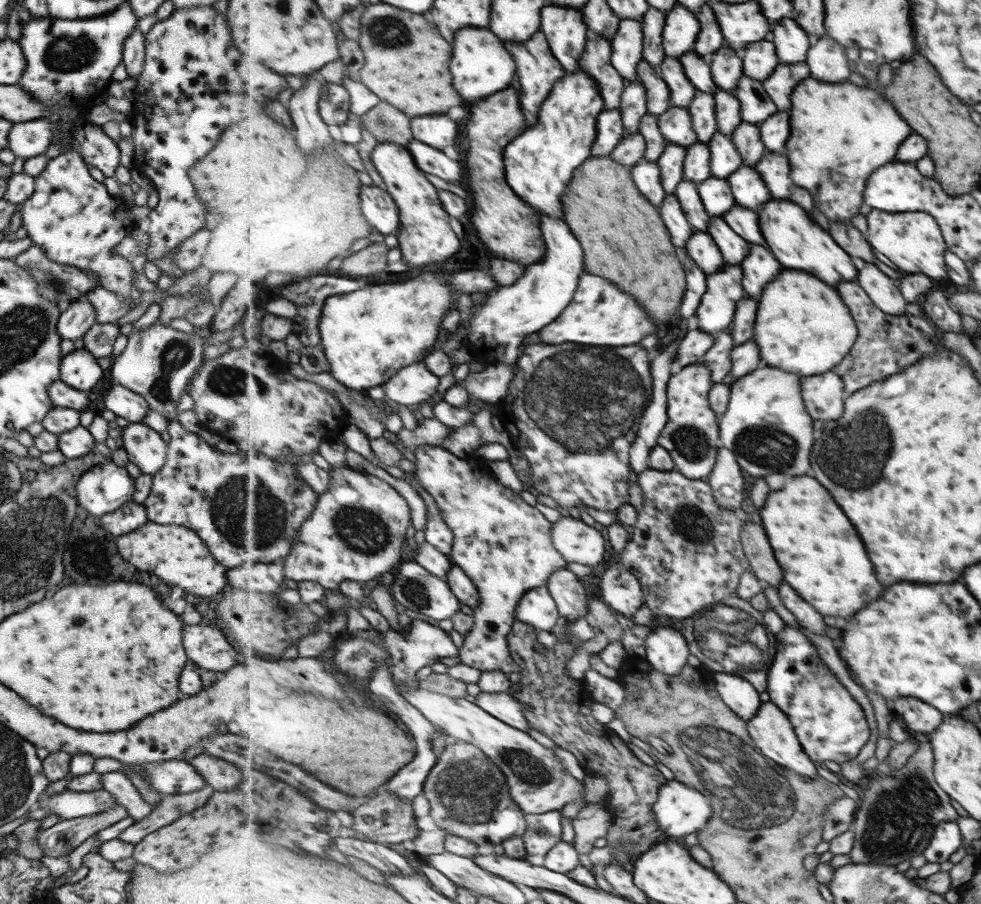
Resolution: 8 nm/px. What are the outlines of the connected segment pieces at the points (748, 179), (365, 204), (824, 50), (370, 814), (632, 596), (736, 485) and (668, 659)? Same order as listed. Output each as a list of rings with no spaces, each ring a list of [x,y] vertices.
[[[743,166],[727,178],[737,204],[753,212],[773,200],[761,173],[752,166]]]
[[[377,186],[361,188],[361,204],[365,218],[381,234],[389,235],[399,232],[400,209],[386,190]]]
[[[831,36],[815,39],[806,61],[811,77],[828,83],[843,83],[854,70],[845,48]]]
[[[385,792],[371,798],[371,804],[365,803],[353,812],[350,828],[358,839],[388,845],[419,836],[412,803],[401,802]]]
[[[621,564],[603,573],[601,588],[605,602],[625,617],[631,619],[643,606],[644,592],[640,580]]]
[[[721,447],[716,460],[716,467],[707,481],[714,489],[716,500],[723,508],[739,511],[745,500],[745,478],[741,466],[735,460],[735,454],[728,448]]]
[[[662,626],[653,629],[647,637],[645,659],[657,671],[669,675],[680,675],[691,656],[689,644],[678,629]]]

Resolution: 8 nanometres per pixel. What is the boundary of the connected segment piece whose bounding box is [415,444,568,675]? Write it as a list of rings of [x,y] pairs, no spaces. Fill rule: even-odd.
[[[422,444],[416,448],[416,476],[421,484],[438,504],[444,521],[454,534],[454,545],[449,556],[453,563],[459,565],[469,578],[477,585],[482,603],[473,610],[475,626],[463,636],[459,647],[461,664],[471,666],[481,672],[503,672],[511,674],[513,663],[511,645],[508,636],[513,625],[518,621],[516,610],[520,600],[532,588],[547,587],[554,572],[566,568],[565,557],[556,549],[553,542],[552,528],[554,523],[545,518],[535,506],[531,506],[512,488],[505,486],[494,478],[487,462],[481,458],[460,457],[438,445]]]

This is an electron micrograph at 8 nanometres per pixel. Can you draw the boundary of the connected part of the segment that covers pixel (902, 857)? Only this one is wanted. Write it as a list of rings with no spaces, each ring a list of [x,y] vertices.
[[[931,742],[917,743],[915,752],[909,757],[909,762],[895,775],[868,777],[864,784],[867,790],[863,791],[860,809],[856,813],[853,830],[856,832],[856,843],[848,856],[853,864],[901,864],[920,854],[928,844],[928,840],[935,832],[937,824],[945,821],[953,821],[958,815],[949,804],[951,799],[948,794],[936,783],[932,775],[932,762],[935,757],[932,755]]]

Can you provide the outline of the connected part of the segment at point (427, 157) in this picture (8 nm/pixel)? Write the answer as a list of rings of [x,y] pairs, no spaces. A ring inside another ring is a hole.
[[[413,138],[406,147],[414,154],[417,166],[423,172],[439,176],[439,178],[443,178],[447,182],[463,184],[461,180],[465,176],[466,168],[463,168],[463,164],[459,160],[451,160],[445,152],[431,148],[425,142],[419,142],[417,138]]]

